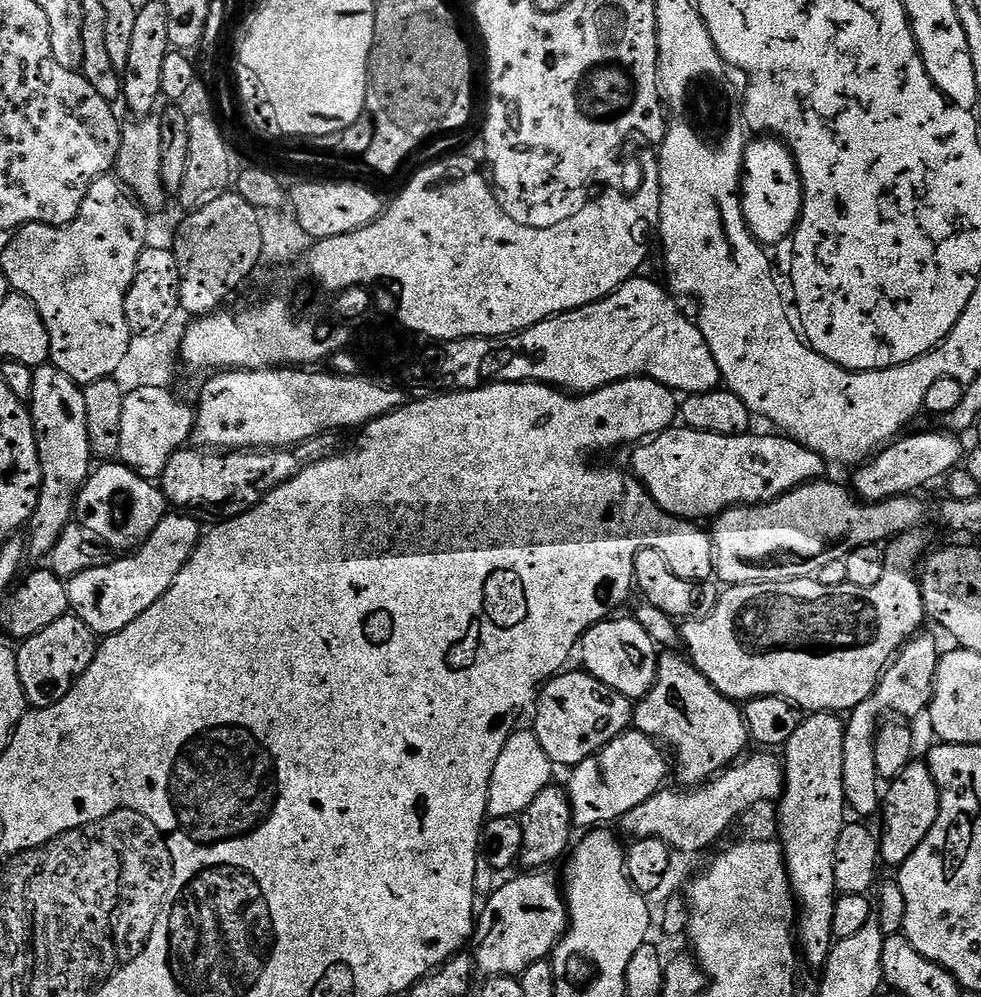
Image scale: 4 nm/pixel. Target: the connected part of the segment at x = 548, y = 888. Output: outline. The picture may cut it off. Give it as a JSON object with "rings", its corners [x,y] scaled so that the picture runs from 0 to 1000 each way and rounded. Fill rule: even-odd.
{"rings":[[[538,873],[534,879],[526,879],[515,885],[511,891],[502,895],[502,900],[492,907],[487,915],[487,922],[483,927],[483,971],[490,980],[524,979],[529,980],[531,975],[549,963],[558,963],[572,939],[579,934],[579,909],[575,902],[569,879],[563,873]]]}

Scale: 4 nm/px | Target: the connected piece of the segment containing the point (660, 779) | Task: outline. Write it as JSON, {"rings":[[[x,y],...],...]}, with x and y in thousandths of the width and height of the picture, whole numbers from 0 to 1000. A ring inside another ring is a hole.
{"rings":[[[641,732],[626,740],[626,744],[614,748],[612,754],[586,767],[582,774],[577,789],[583,806],[584,827],[591,832],[607,832],[623,827],[623,822],[624,825],[631,824],[646,812],[646,808],[654,808],[654,804],[674,793],[678,789],[677,781],[683,778],[683,762],[670,743]]]}

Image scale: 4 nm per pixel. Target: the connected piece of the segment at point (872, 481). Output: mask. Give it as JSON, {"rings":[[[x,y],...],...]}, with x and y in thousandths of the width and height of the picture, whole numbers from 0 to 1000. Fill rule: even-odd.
{"rings":[[[965,431],[958,433],[934,433],[931,437],[927,435],[918,436],[916,439],[908,442],[900,451],[894,452],[884,463],[876,466],[873,477],[873,489],[871,493],[876,501],[882,504],[896,504],[906,502],[912,497],[924,497],[937,494],[937,489],[942,489],[945,485],[950,485],[954,480],[965,478],[971,469],[980,464],[984,456],[984,446],[979,446],[980,438]]]}

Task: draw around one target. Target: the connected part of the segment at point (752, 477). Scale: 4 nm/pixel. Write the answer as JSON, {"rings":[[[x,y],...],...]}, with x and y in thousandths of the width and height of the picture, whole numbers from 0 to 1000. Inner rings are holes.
{"rings":[[[686,427],[647,450],[649,453],[644,457],[642,472],[664,495],[670,508],[681,517],[691,518],[694,522],[718,524],[721,518],[729,520],[741,510],[752,510],[755,506],[784,506],[805,491],[819,485],[827,485],[829,481],[841,476],[842,463],[830,451],[798,435],[790,436],[737,437]]]}

